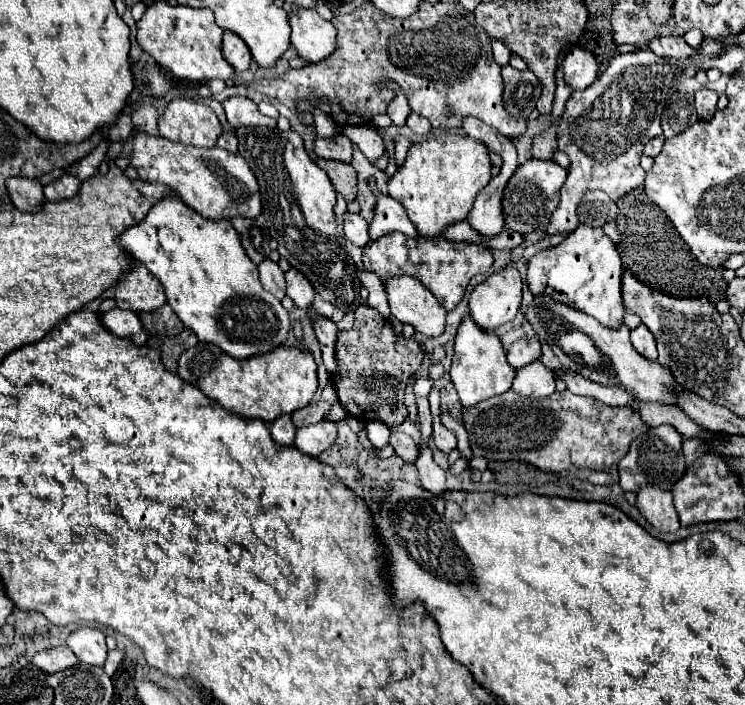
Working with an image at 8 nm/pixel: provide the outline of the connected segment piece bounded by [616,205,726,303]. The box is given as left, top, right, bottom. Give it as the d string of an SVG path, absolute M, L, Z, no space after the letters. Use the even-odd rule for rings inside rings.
M650 205L648 211L636 211L624 209L618 215L618 231L622 235L622 241L616 245L620 257L622 257L622 267L628 271L632 277L636 277L640 283L646 283L648 287L674 295L674 297L700 297L706 295L714 303L726 297L726 281L724 281L724 267L712 267L712 265L702 265L694 253L690 253L690 245L678 237L674 225L662 217L660 209L656 205Z

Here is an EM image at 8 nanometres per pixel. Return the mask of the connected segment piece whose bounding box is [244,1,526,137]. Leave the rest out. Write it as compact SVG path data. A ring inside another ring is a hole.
M370 1L360 5L348 15L338 15L332 19L334 27L338 29L338 49L334 51L332 57L328 57L322 63L306 65L304 69L288 69L284 75L278 79L260 79L246 83L246 89L258 91L270 99L278 99L284 103L288 109L296 111L298 117L306 125L314 125L314 115L312 111L298 111L298 103L304 99L312 107L318 107L318 99L328 99L332 113L330 119L336 125L368 125L374 115L386 113L388 103L392 101L394 93L392 91L382 91L376 87L376 81L382 77L392 79L394 83L400 85L400 91L408 97L408 103L414 113L426 117L434 129L442 131L454 131L462 129L462 117L476 117L490 127L498 129L504 137L516 137L526 131L526 121L518 121L510 117L504 107L502 107L502 77L500 77L500 65L492 57L492 41L488 33L476 23L474 13L464 9L460 3L426 3L420 1L418 13L410 15L408 19L394 19L386 17L380 9L374 9ZM448 107L452 107L454 115L448 117Z

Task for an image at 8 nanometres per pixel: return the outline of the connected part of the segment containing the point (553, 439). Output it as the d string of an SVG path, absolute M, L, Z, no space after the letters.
M506 391L490 397L490 401L462 409L462 413L474 457L528 461L542 471L574 475L596 485L618 483L618 461L628 453L630 443L650 429L642 421L640 411L632 407L610 407L594 397L568 391L556 391L544 399L528 399Z

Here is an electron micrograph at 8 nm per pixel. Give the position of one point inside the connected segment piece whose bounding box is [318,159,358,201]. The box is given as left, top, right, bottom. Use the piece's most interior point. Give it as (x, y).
(343, 177)

